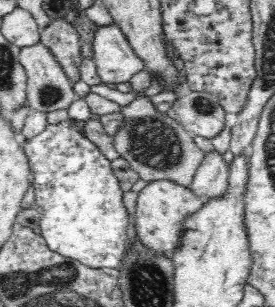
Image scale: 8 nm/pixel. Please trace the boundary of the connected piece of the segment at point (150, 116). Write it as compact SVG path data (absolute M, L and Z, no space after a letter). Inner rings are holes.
M149 96L135 98L128 105L121 106L118 113L122 116L122 122L113 136L114 148L120 157L130 163L130 168L136 170L140 179L147 183L156 182L156 180L172 180L185 188L191 188L192 180L196 176L196 169L200 168L200 164L204 162L204 152L196 146L194 135L170 116L161 115L150 101Z

